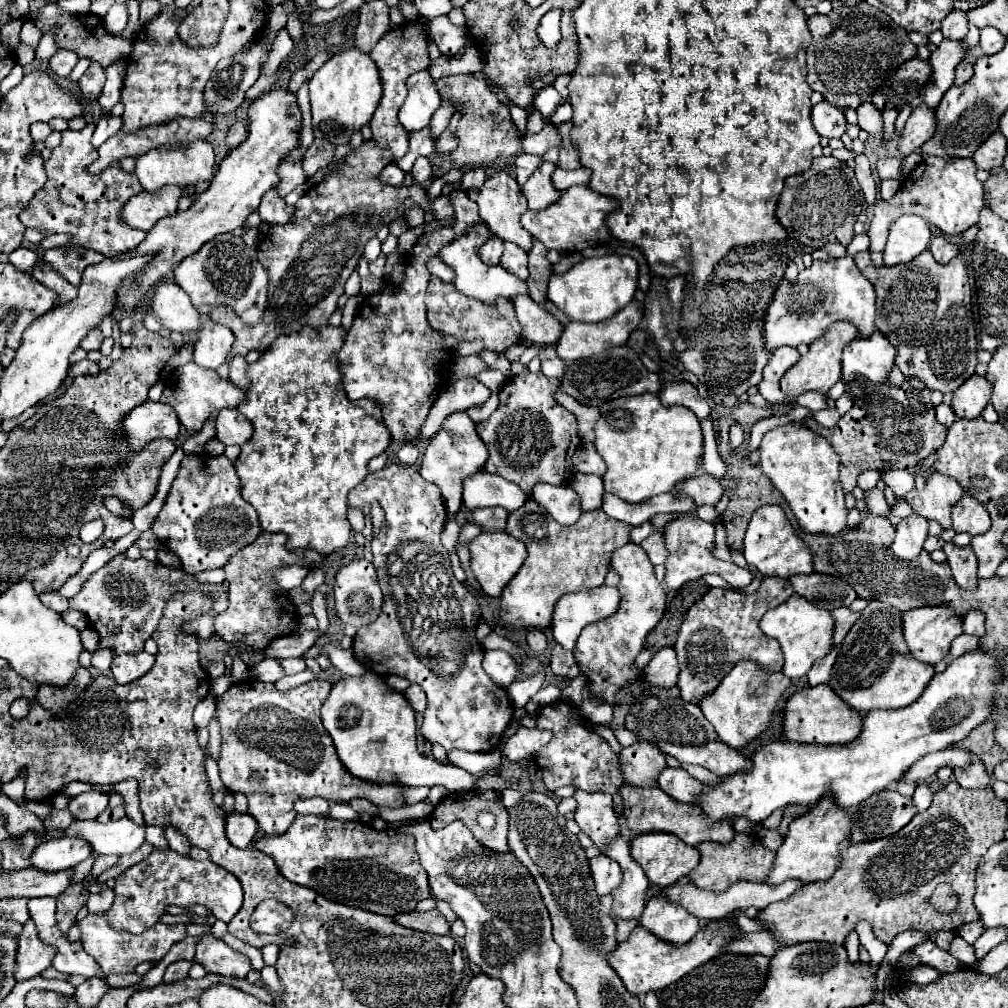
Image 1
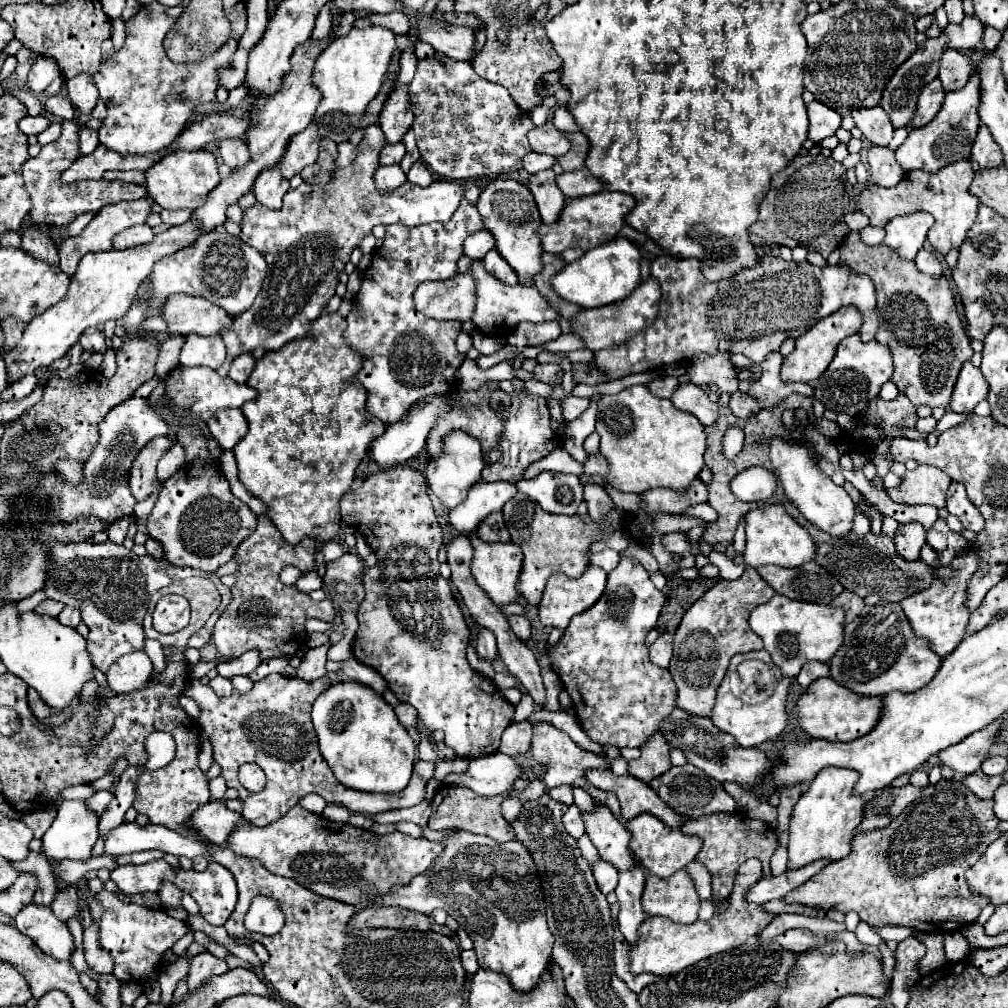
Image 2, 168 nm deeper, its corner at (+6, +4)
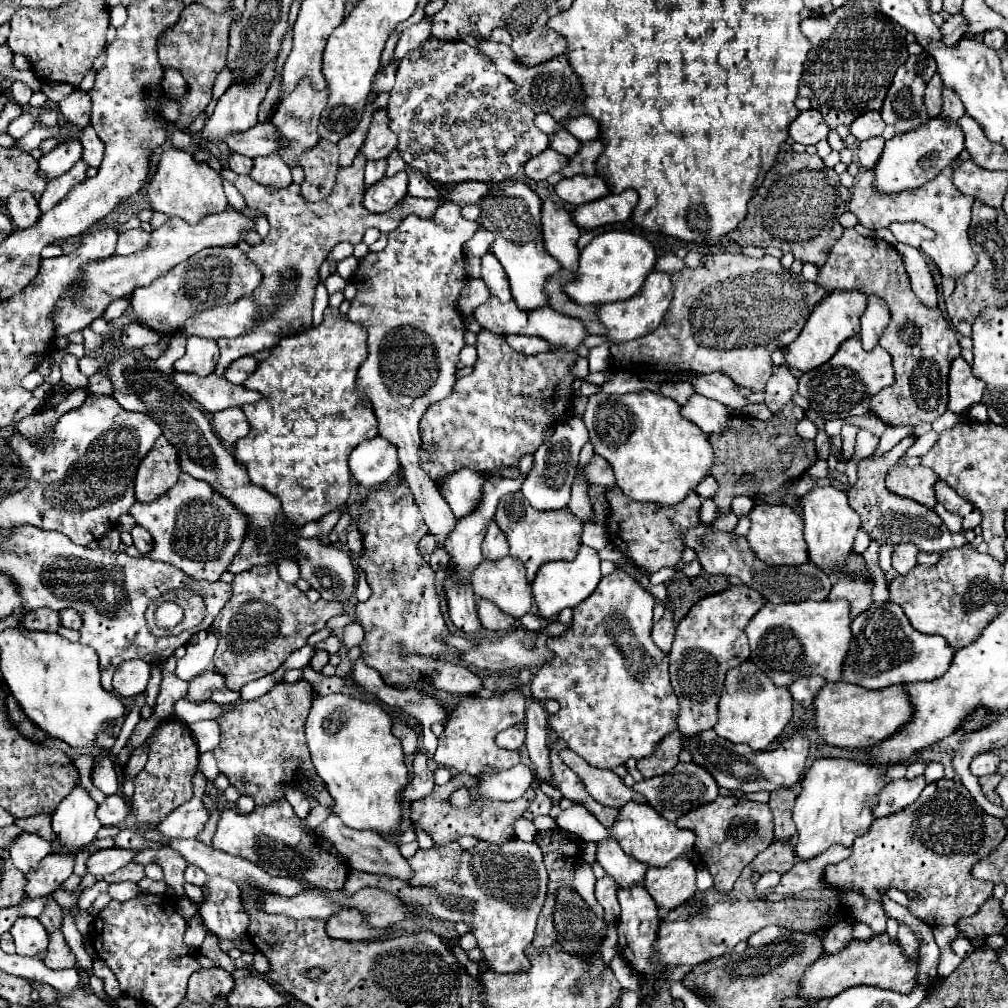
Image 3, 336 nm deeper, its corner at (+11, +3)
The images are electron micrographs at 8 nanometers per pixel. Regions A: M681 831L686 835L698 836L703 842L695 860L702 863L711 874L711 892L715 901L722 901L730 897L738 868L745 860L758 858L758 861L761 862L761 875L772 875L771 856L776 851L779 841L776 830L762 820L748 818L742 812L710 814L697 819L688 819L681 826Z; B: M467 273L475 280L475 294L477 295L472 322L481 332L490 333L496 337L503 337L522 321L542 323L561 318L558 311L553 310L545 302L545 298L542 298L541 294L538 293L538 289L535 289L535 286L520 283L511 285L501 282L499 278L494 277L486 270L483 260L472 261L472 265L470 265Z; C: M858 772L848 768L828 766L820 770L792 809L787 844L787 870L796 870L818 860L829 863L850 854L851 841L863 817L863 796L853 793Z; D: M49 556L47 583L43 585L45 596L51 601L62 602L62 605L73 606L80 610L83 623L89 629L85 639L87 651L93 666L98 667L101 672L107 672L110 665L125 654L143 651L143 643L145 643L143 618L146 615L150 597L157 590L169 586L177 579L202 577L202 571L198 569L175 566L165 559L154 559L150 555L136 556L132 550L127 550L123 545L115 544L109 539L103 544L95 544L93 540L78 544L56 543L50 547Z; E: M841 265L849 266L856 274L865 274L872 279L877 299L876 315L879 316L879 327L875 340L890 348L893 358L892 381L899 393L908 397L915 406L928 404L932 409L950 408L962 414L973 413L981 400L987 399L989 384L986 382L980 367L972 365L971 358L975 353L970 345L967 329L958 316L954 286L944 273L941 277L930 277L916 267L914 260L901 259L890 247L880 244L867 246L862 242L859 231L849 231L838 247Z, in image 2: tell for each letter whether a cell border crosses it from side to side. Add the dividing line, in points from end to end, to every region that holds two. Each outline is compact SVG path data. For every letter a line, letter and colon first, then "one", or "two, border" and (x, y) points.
A: one
B: one
C: one
D: one
E: two, border (970, 361), (968, 360), (959, 370), (951, 391), (948, 407)

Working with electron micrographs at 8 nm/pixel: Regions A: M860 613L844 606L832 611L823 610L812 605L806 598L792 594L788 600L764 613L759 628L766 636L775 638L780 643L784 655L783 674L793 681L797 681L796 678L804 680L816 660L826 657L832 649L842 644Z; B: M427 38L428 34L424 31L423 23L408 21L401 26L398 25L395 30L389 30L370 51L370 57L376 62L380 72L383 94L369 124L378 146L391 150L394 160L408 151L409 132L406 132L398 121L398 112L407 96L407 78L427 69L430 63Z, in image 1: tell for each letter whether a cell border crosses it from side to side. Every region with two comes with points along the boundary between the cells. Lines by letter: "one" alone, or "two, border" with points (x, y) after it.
A: two, border (831, 611), (834, 623), (832, 641), (836, 646)
B: one

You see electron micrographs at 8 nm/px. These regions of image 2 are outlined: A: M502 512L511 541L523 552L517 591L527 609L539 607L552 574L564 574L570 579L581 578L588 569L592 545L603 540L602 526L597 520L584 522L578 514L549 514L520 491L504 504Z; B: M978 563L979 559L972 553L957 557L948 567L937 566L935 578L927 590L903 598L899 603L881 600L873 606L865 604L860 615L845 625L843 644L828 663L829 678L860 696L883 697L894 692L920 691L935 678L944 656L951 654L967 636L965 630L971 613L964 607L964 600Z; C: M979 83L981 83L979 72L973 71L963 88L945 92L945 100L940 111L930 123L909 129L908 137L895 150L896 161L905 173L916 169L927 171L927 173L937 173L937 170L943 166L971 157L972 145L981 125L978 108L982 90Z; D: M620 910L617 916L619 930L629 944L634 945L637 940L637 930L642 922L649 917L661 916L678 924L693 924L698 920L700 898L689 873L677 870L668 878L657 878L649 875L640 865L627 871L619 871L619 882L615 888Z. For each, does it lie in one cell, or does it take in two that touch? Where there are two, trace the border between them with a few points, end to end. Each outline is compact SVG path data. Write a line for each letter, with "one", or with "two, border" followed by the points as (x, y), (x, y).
A: one
B: two, border (899, 602), (913, 633), (923, 638), (929, 647), (942, 659)
C: one
D: two, border (647, 874), (640, 903), (649, 916)

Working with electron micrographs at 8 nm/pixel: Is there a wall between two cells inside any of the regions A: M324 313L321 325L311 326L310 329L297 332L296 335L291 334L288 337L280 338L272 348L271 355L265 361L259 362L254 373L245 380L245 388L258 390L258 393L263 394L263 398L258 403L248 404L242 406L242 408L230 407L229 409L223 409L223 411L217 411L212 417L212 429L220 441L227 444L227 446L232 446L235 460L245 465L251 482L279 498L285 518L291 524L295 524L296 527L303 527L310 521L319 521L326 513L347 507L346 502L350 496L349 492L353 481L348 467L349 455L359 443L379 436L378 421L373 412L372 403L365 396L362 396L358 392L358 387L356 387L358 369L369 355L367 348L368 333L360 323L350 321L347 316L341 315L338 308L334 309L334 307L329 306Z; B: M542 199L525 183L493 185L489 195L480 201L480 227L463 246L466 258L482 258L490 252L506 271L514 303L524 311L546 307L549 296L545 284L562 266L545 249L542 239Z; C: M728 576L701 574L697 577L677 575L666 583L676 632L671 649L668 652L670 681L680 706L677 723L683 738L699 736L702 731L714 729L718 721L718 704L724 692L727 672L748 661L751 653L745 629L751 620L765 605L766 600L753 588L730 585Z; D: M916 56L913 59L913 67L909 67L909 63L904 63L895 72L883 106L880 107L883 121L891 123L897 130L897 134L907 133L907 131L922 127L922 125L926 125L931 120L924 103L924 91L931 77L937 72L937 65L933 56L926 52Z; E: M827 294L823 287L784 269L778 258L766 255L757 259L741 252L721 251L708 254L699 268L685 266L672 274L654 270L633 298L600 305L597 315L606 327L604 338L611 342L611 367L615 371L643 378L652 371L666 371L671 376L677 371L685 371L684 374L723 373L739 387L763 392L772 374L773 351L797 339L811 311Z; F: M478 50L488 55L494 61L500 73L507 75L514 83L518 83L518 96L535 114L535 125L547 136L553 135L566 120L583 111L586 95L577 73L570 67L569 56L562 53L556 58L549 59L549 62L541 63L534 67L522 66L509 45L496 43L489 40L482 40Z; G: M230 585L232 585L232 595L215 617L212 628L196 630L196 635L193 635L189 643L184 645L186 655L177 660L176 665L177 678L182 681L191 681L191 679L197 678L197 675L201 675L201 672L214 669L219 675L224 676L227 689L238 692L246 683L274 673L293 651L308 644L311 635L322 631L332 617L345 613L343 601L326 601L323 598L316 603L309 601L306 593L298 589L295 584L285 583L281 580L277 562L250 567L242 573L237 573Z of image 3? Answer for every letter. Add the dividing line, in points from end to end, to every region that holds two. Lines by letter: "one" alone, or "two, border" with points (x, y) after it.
A: two, border (242, 408), (249, 424), (249, 430), (232, 446)
B: two, border (480, 226), (493, 234), (489, 248), (490, 251)
C: two, border (731, 585), (721, 592), (712, 593), (701, 598), (676, 624)
D: one
E: two, border (671, 274), (672, 299), (658, 325), (643, 336), (638, 336), (631, 340), (611, 342)
F: two, border (536, 114), (538, 112), (546, 112), (559, 126)
G: two, border (212, 628), (217, 639), (216, 649), (212, 656), (213, 668)

